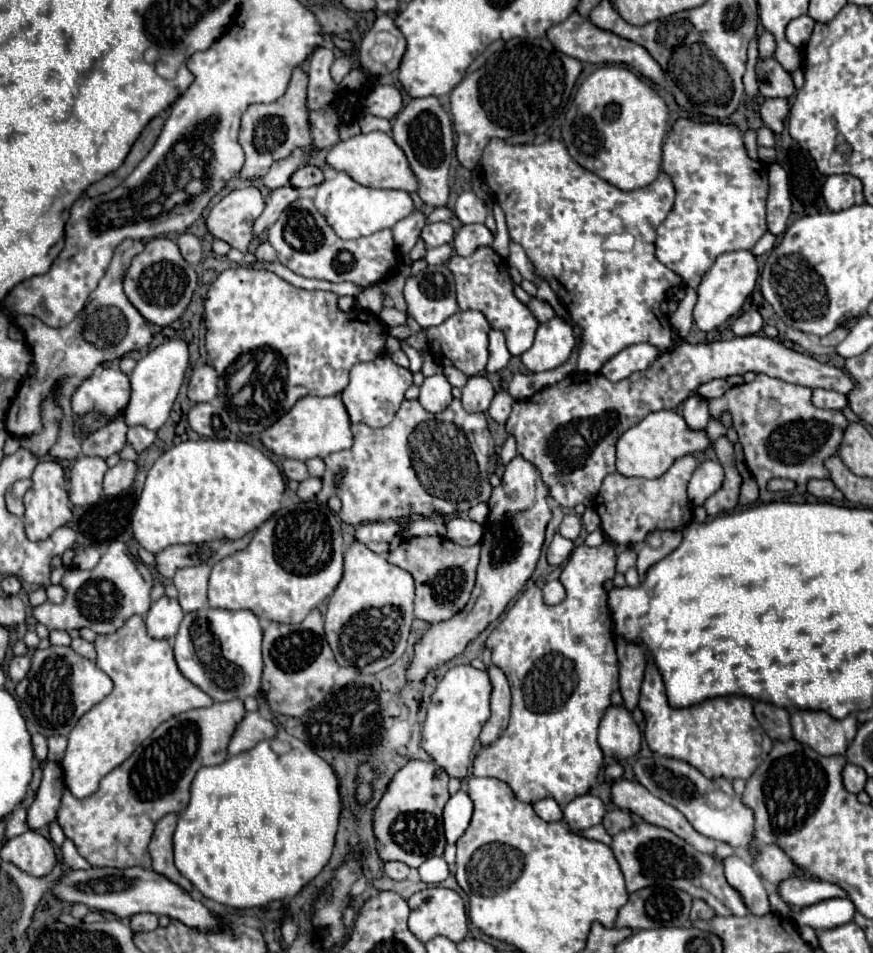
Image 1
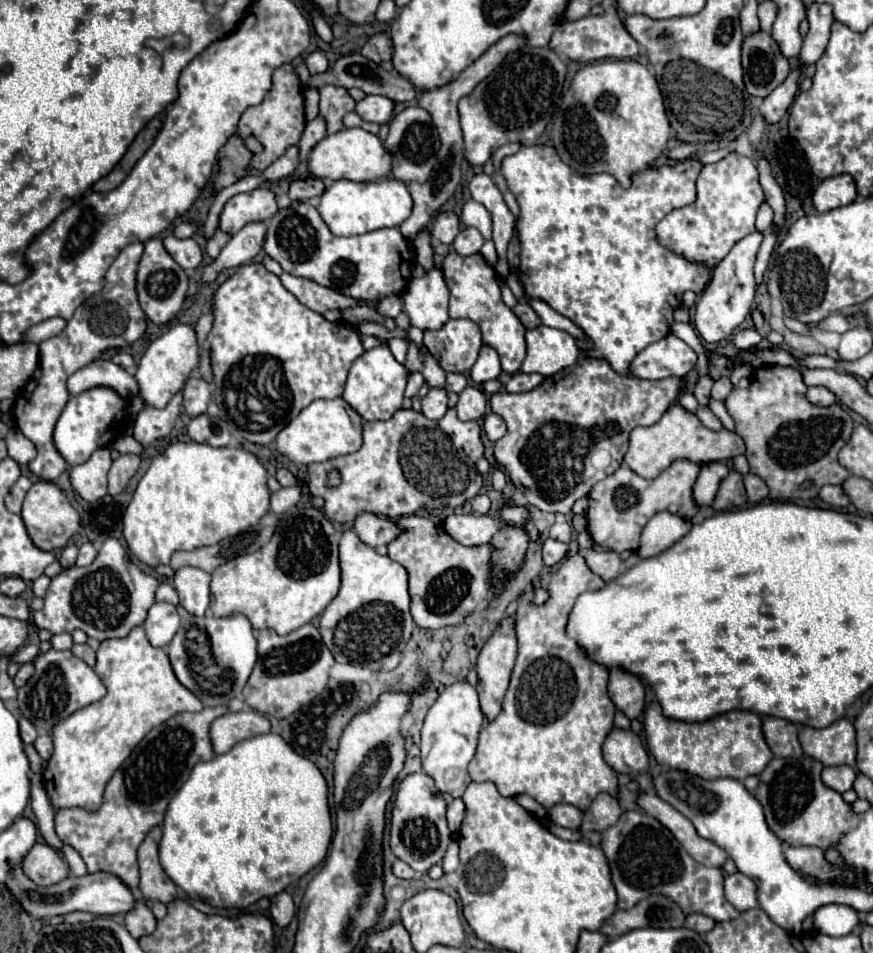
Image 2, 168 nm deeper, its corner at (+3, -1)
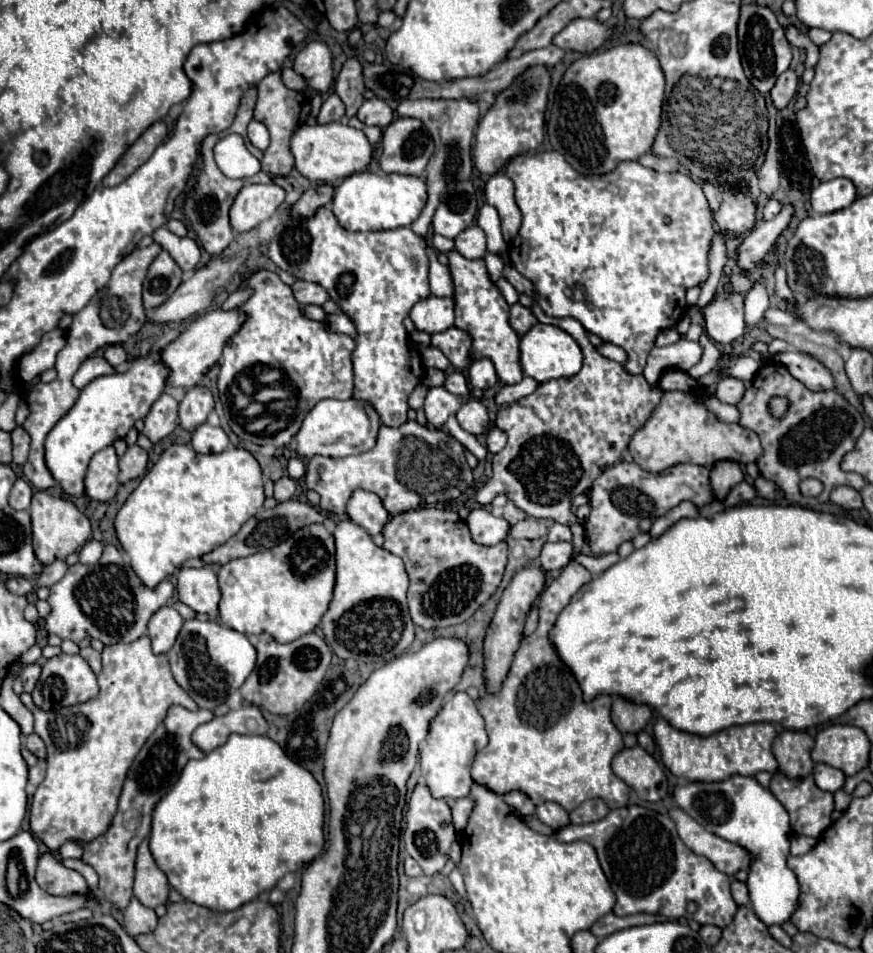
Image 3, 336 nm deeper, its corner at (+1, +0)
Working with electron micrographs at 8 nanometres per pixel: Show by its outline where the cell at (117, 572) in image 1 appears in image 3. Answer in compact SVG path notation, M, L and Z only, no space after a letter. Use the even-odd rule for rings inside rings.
M106 545L100 561L92 565L76 563L68 567L66 575L50 589L48 603L52 613L46 617L46 631L60 639L72 639L80 643L86 637L100 639L106 645L132 643L146 633L150 617L174 599L174 585L162 581L156 589L148 589L128 559L114 547Z

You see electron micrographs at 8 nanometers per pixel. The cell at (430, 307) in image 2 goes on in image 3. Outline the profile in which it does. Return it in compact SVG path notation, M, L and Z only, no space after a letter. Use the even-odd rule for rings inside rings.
M428 297L418 301L412 311L410 319L414 321L418 331L424 333L442 333L454 325L454 299L448 297Z

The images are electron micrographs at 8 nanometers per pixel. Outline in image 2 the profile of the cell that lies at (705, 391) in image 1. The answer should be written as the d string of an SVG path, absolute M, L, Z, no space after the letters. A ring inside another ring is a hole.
M722 376L722 378L718 378L718 380L714 382L710 396L712 396L714 400L720 400L720 402L724 402L724 400L726 400L726 396L730 394L730 390L732 390L732 384L730 384L730 380L728 380L726 376Z

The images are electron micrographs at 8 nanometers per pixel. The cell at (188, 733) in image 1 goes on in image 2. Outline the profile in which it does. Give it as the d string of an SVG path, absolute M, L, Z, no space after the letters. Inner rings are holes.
M216 706L204 708L202 712L180 712L168 718L152 728L114 772L106 784L104 802L96 812L84 808L62 808L56 812L56 834L82 856L88 872L104 870L116 874L130 888L138 888L138 846L154 826L162 824L170 800L188 780L190 770L198 762L216 756L210 740L210 724L226 712L228 706Z

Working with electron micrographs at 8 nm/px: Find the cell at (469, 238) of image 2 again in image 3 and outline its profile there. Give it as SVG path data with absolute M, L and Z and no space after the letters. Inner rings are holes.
M478 225L462 231L456 239L456 251L466 259L482 259L486 255L486 235Z

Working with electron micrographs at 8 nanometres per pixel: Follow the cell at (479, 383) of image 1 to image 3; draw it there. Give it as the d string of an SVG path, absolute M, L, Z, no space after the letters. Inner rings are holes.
M470 399L466 405L460 407L460 411L456 413L456 419L460 423L460 427L472 435L482 435L490 429L490 417L488 417L488 411L486 407L476 401L476 399Z

